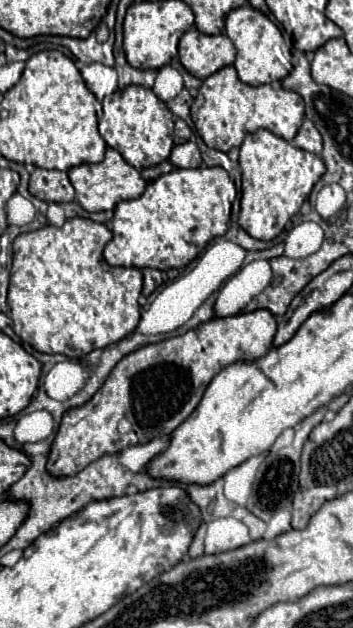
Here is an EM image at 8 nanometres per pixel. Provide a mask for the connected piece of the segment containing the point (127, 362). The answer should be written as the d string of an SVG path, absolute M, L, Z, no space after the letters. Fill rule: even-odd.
M254 310L228 318L212 318L182 336L130 352L114 366L106 382L84 406L70 408L62 416L46 470L56 478L74 476L106 454L118 454L124 448L144 444L160 434L170 434L194 412L206 386L220 370L234 362L254 362L262 358L272 348L274 334L274 316L268 310ZM122 418L134 424L132 432L118 432L116 426Z

